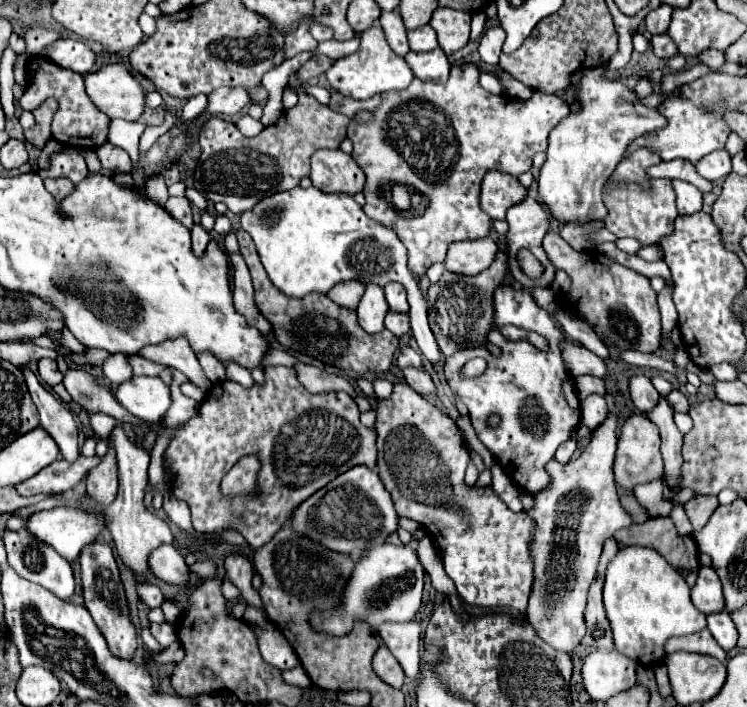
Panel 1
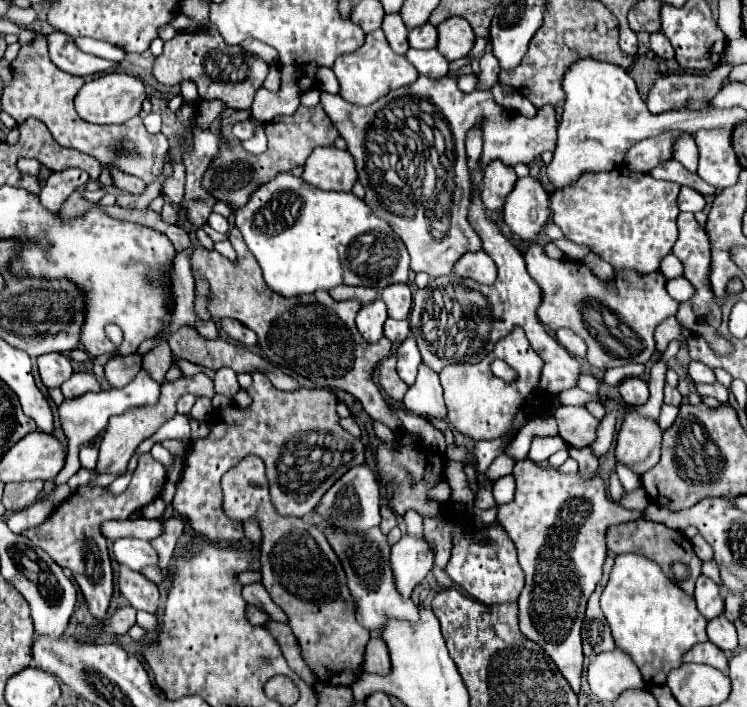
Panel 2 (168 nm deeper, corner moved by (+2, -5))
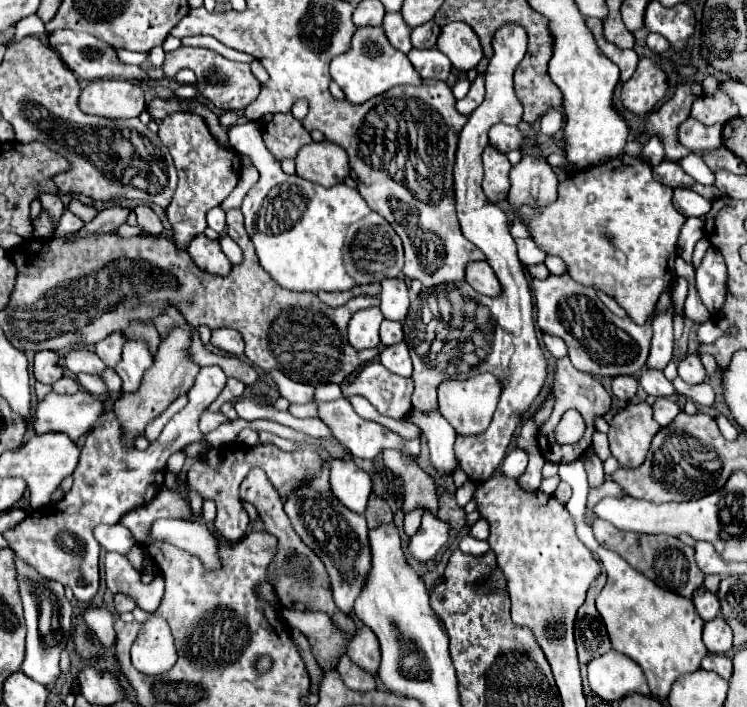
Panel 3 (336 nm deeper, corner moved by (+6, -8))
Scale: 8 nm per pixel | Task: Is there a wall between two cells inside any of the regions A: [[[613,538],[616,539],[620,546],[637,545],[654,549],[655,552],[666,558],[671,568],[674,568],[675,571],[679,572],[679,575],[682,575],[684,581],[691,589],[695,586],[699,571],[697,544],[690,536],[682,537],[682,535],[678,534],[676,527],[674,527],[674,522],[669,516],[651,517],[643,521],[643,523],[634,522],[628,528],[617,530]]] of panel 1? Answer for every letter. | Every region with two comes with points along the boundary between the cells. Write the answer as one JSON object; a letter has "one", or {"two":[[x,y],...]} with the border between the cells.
{"A":"one"}

